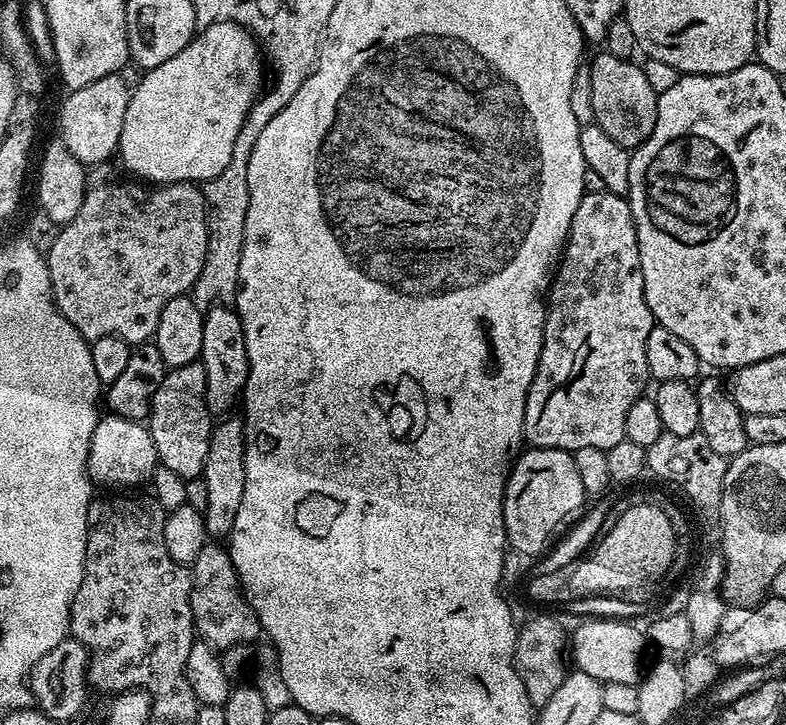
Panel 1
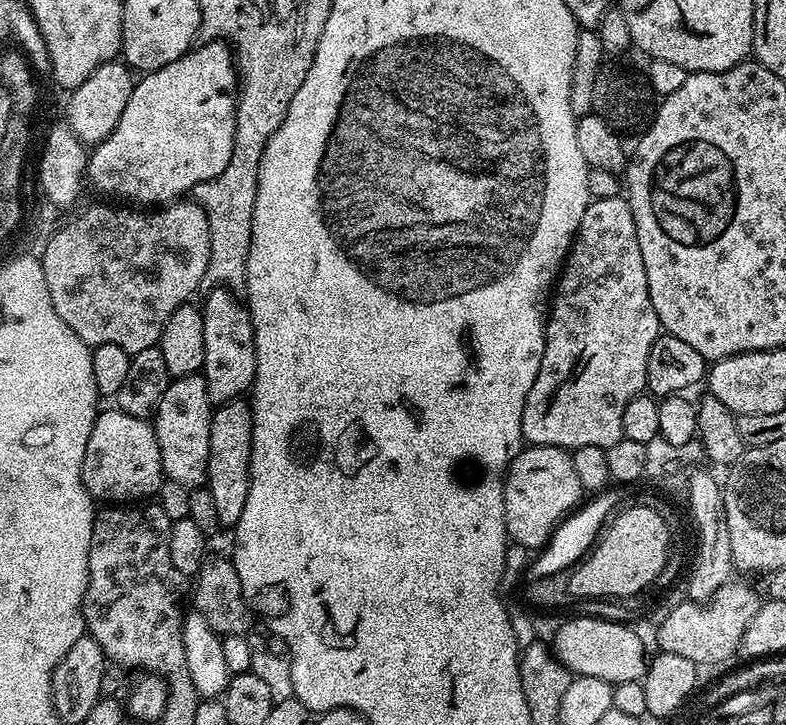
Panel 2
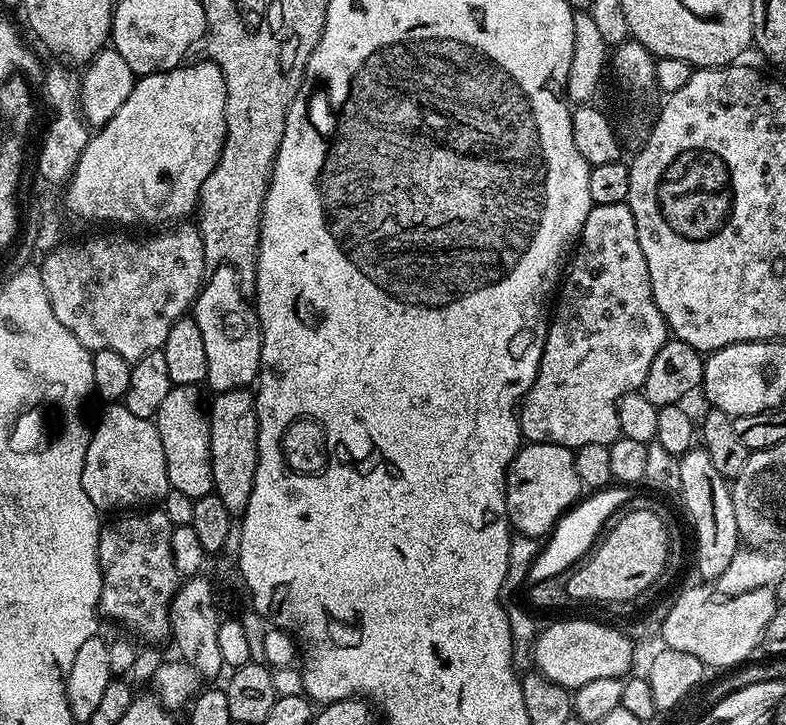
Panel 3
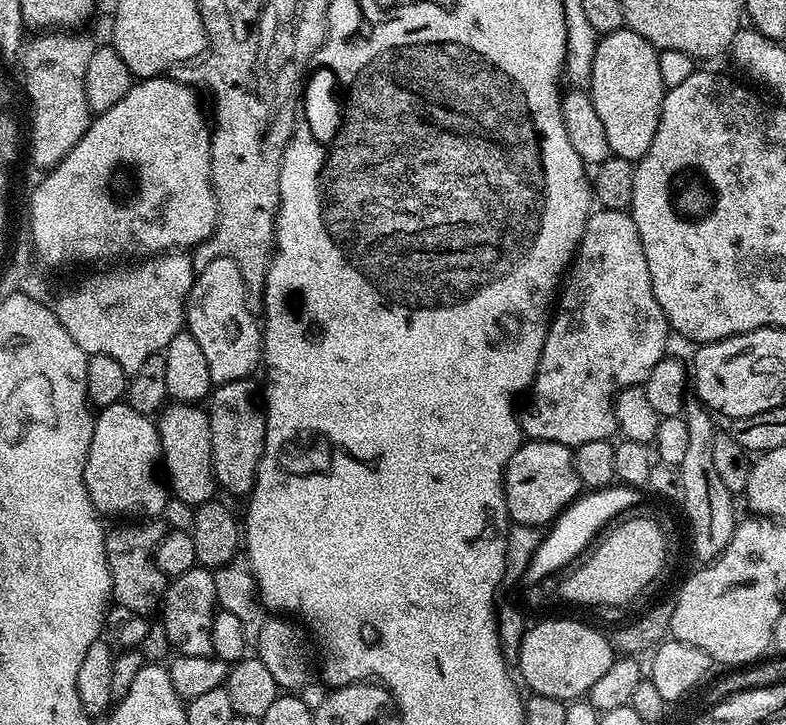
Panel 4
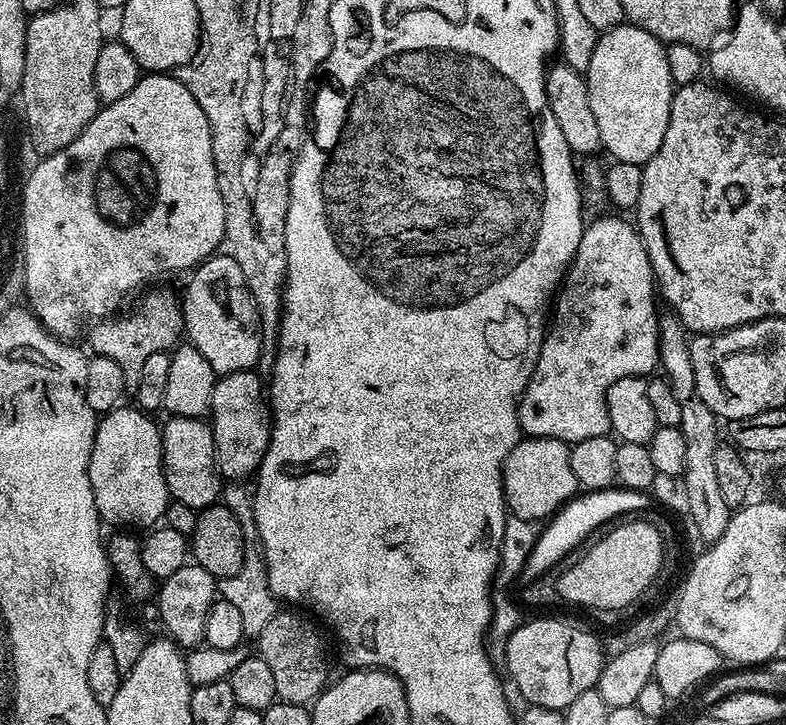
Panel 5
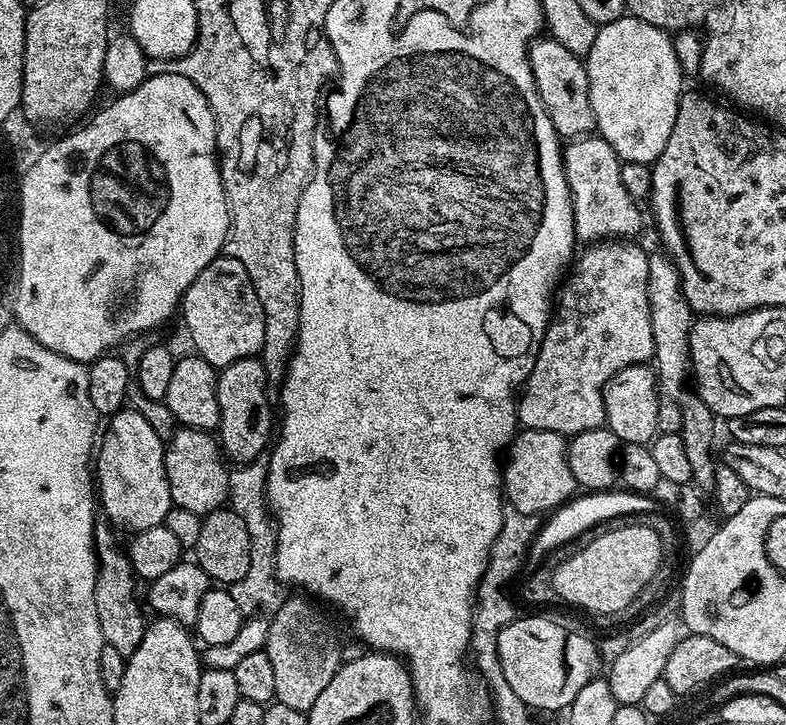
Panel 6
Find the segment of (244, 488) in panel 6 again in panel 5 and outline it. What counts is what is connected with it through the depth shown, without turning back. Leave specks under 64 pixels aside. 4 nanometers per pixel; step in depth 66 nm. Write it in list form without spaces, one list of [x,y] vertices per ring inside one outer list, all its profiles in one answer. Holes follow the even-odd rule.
[[[228,482],[222,488],[222,503],[238,518],[238,522],[244,531],[244,539],[248,541],[244,546],[244,561],[242,570],[238,570],[236,576],[231,576],[225,580],[219,581],[218,596],[219,599],[230,602],[239,610],[242,617],[242,626],[244,635],[248,638],[259,637],[262,626],[274,618],[278,610],[278,601],[272,595],[268,585],[268,571],[264,565],[264,557],[259,543],[252,542],[256,540],[256,523],[254,522],[254,510],[252,509],[253,493],[244,489],[245,485],[240,482]]]

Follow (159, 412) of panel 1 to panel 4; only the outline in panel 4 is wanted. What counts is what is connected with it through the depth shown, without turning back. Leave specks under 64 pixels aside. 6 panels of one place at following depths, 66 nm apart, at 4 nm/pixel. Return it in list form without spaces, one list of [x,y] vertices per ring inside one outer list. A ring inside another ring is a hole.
[[[172,402],[159,413],[154,426],[160,431],[162,468],[171,495],[193,506],[213,499],[218,485],[212,465],[212,435],[207,411],[200,404]]]

